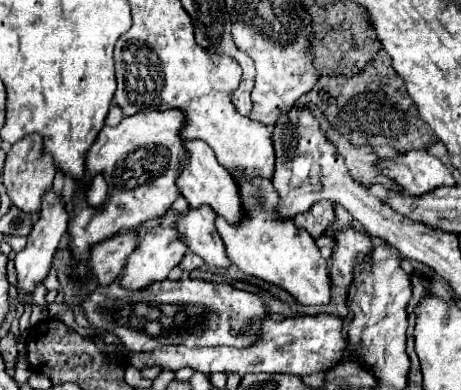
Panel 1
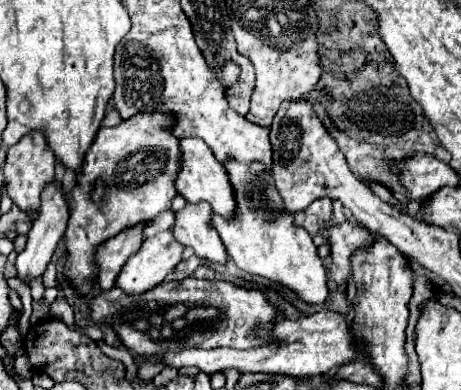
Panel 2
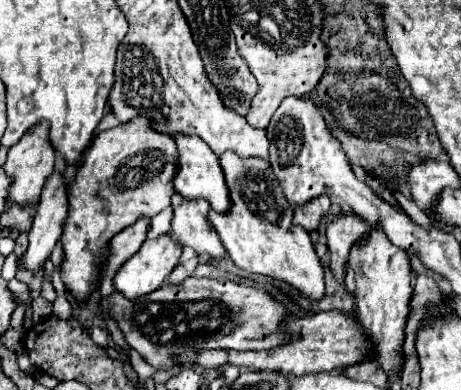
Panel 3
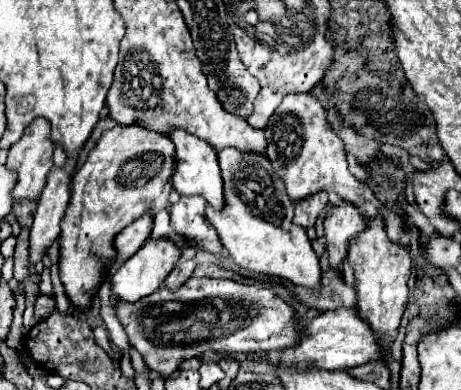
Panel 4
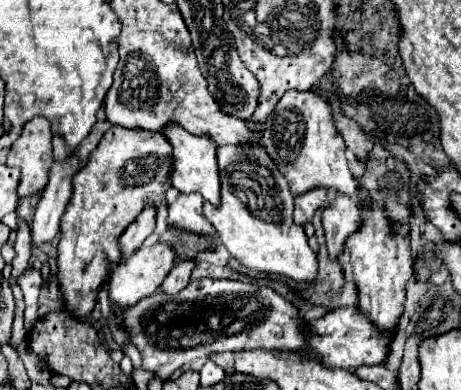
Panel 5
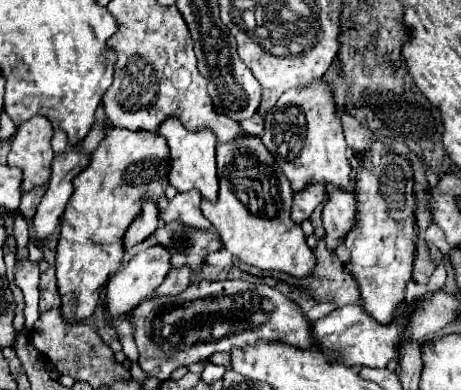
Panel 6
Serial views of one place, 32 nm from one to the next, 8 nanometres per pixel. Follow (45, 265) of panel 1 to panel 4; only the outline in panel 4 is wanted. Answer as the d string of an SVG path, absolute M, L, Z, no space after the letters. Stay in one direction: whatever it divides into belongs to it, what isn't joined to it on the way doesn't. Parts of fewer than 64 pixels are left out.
M52 168L48 174L48 182L38 200L38 210L34 214L34 224L30 228L30 266L36 266L46 254L48 248L60 236L60 222L66 214L70 200L70 180L72 174L64 168Z

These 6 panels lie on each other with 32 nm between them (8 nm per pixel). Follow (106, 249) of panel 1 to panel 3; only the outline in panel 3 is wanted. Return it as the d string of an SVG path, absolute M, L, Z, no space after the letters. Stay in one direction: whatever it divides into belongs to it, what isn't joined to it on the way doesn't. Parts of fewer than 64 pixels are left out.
M138 220L132 224L132 228L124 228L120 234L116 234L108 242L108 252L102 256L102 268L100 268L100 294L108 296L114 290L112 278L120 270L120 266L136 252L140 250L142 242L146 240L146 230L150 226L150 220Z

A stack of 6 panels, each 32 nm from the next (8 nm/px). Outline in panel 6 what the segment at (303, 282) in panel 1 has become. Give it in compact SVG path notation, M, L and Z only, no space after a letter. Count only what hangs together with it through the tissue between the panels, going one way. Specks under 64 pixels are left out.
M242 136L226 144L216 146L216 160L218 160L218 180L220 180L220 194L218 202L212 204L208 200L202 200L202 214L212 222L216 232L220 234L220 240L228 252L232 252L240 262L270 270L270 272L284 272L294 278L306 278L312 276L316 268L316 256L306 244L306 236L302 228L290 218L292 210L292 188L288 178L282 174L282 170L272 160L270 152L260 142L260 136Z

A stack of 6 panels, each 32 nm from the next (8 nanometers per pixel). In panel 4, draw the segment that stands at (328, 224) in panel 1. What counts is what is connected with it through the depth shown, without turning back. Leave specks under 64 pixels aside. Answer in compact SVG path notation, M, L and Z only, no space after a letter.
M318 192L306 200L300 200L294 206L294 224L304 226L304 228L314 228L316 220L320 218L322 212L328 210L328 194L326 192Z

